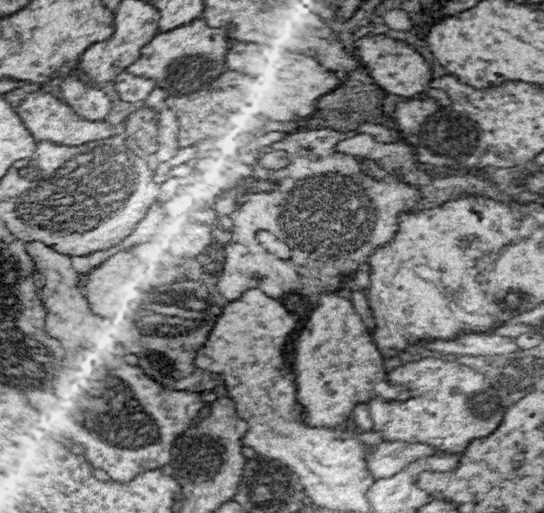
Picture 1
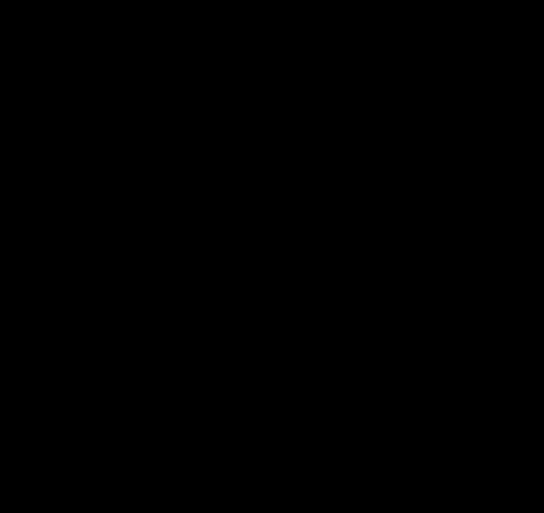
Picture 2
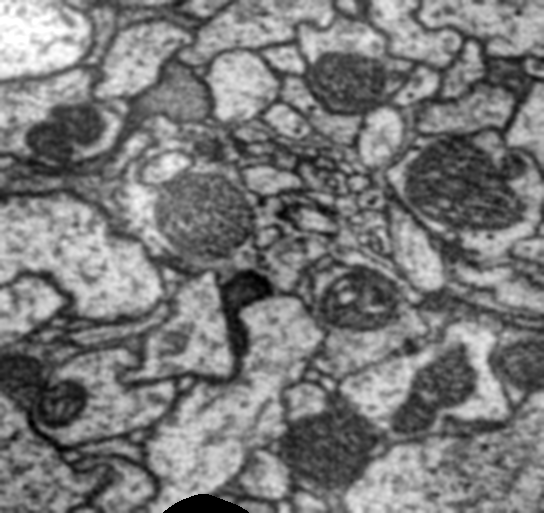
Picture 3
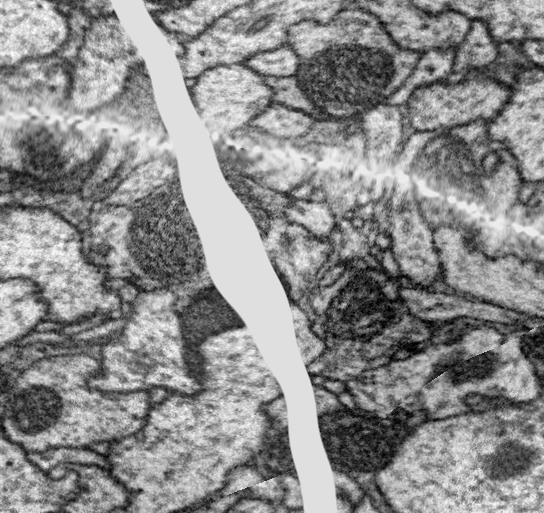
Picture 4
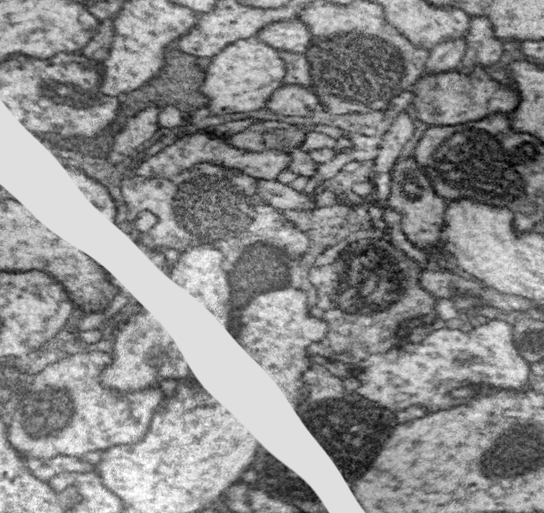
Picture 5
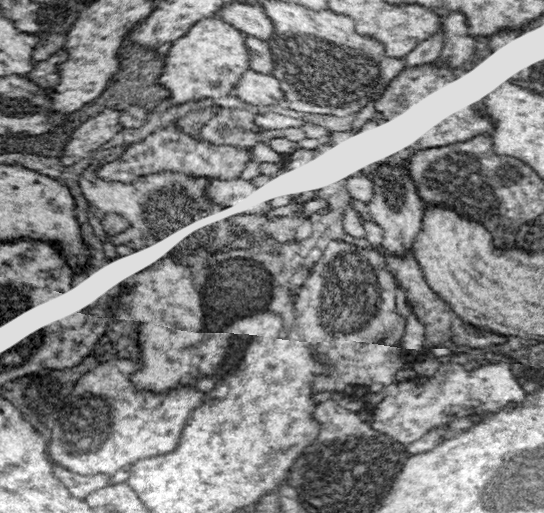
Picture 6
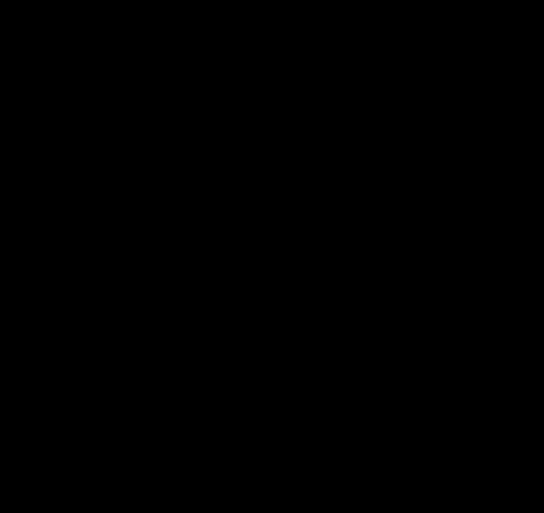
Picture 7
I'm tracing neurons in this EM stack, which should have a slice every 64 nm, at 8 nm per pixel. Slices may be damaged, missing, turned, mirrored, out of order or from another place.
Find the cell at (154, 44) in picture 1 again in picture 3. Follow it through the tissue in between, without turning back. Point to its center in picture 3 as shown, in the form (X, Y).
(349, 70)

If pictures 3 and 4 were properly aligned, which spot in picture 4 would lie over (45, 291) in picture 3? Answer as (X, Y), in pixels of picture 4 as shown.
(16, 301)

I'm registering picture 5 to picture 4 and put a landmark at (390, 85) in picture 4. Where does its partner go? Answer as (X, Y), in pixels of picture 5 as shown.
(402, 79)

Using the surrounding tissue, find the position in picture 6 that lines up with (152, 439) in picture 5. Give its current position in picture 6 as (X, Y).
(187, 446)

